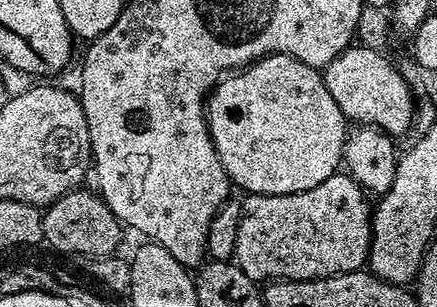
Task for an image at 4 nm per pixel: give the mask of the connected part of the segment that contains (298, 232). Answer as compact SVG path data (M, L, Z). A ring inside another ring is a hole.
M337 174L298 194L248 194L243 198L234 262L251 280L317 280L339 272L358 272L367 265L374 208L368 205L369 193L354 177Z

